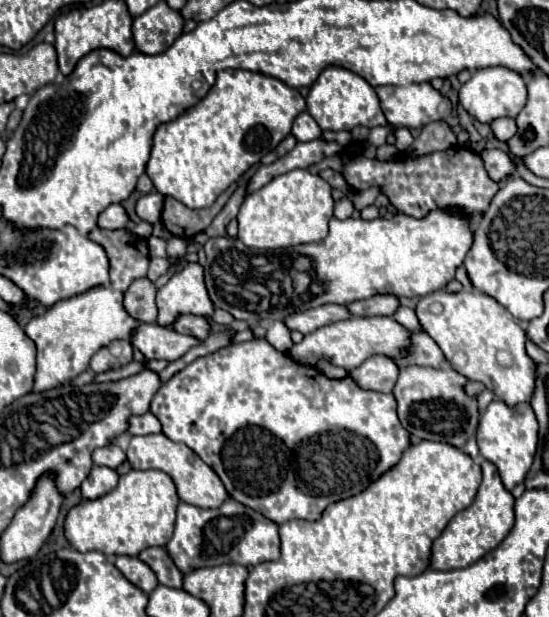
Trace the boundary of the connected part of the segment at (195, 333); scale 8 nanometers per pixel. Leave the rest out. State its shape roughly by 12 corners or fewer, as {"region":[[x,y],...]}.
{"region":[[182,315],[174,331],[204,341],[212,327],[204,317]]}

